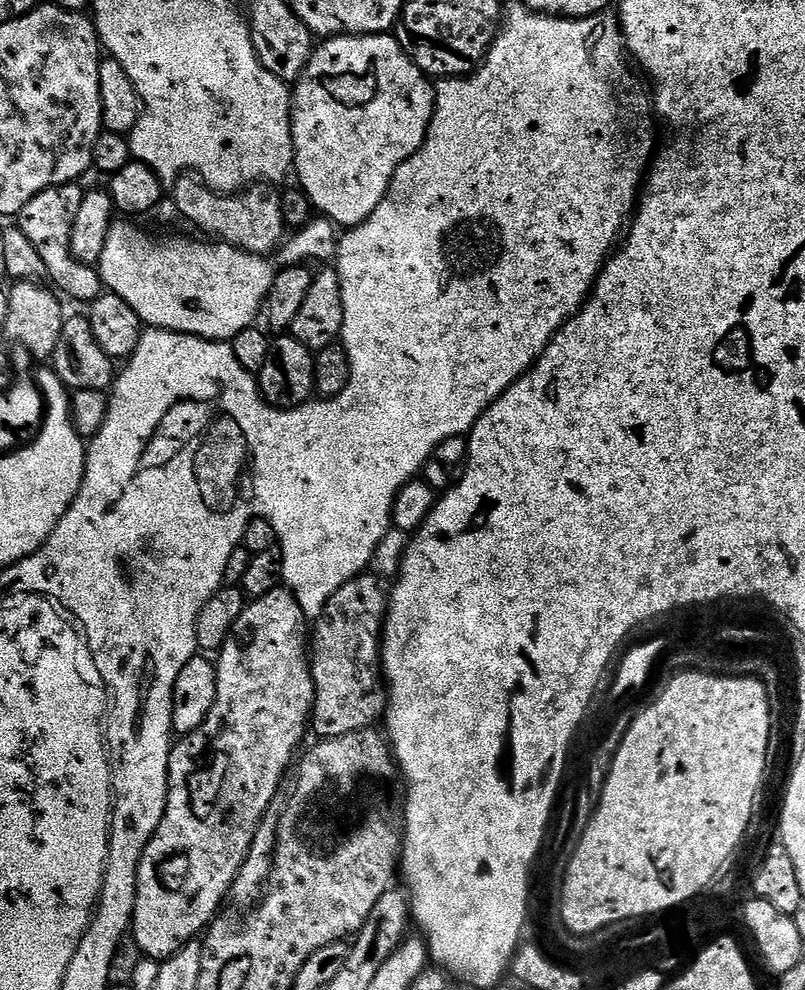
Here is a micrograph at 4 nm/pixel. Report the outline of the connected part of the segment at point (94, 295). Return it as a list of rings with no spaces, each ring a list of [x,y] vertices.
[[[76,182],[59,184],[56,188],[47,188],[42,194],[30,198],[30,202],[22,206],[18,227],[26,234],[26,238],[30,238],[30,242],[34,242],[34,250],[38,250],[42,262],[46,262],[47,279],[53,280],[51,283],[65,297],[68,295],[72,300],[91,302],[98,299],[102,291],[99,271],[91,264],[83,264],[72,250],[72,223],[78,214],[78,206],[82,206],[85,193],[85,189],[80,186]]]

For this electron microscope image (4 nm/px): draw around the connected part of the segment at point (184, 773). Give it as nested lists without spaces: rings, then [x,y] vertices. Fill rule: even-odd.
[[[287,586],[275,588],[270,590],[270,594],[249,603],[238,618],[238,622],[234,622],[232,633],[226,637],[223,646],[218,649],[219,656],[220,661],[217,659],[214,664],[216,670],[214,706],[202,722],[202,726],[198,726],[198,730],[194,730],[190,735],[183,737],[173,747],[170,766],[168,767],[168,805],[158,830],[150,838],[150,842],[142,854],[140,865],[136,871],[136,905],[132,915],[133,925],[130,929],[130,936],[135,940],[141,953],[149,960],[161,962],[168,960],[179,948],[197,939],[216,919],[221,911],[220,903],[225,903],[235,876],[239,873],[239,868],[246,862],[247,852],[254,841],[255,831],[258,830],[263,815],[266,814],[267,808],[271,806],[272,802],[277,799],[276,791],[279,790],[280,783],[284,780],[284,771],[287,770],[288,763],[291,762],[292,755],[295,754],[296,747],[299,746],[300,739],[304,736],[304,731],[307,733],[310,728],[311,704],[314,702],[314,682],[310,667],[310,624],[304,619],[304,611],[301,610],[291,588]]]

